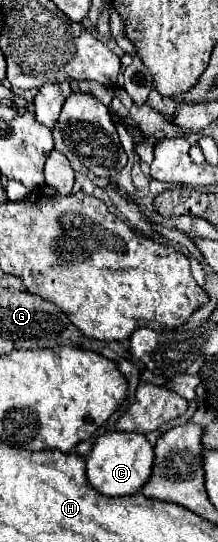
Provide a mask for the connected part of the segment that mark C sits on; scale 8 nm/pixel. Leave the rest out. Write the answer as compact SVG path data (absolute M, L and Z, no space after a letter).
M108 431L100 435L86 457L86 475L92 487L108 497L126 497L140 493L144 483L148 483L154 463L154 447L142 433L120 433Z

